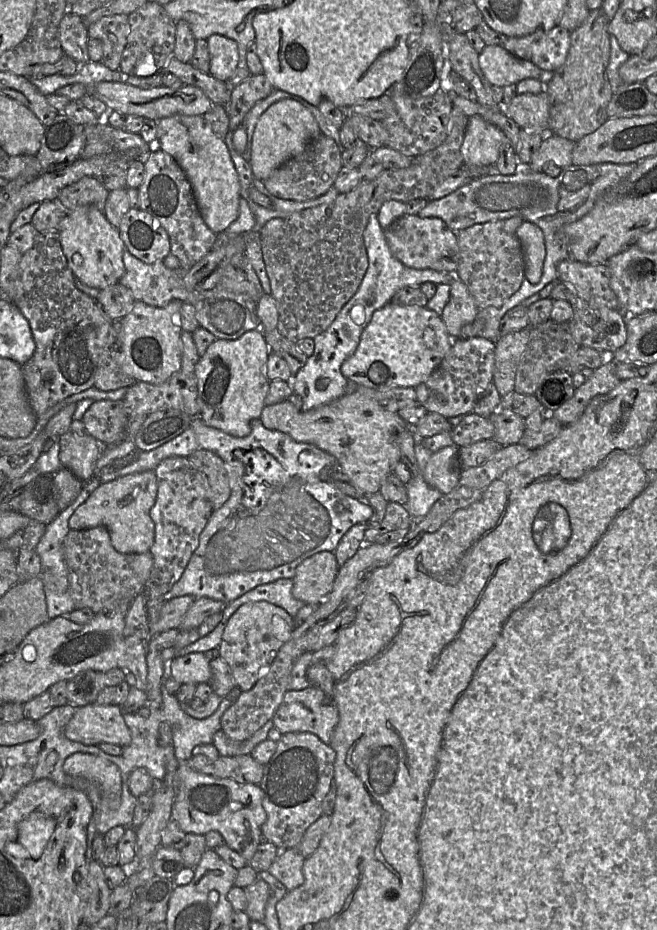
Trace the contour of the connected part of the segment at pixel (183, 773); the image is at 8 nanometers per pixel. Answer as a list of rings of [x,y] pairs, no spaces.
[[[183,762],[179,764],[177,777],[178,790],[172,805],[171,819],[185,833],[205,835],[209,831],[219,832],[224,843],[249,863],[263,841],[261,827],[267,818],[262,806],[263,793],[260,786],[209,776],[193,770]]]

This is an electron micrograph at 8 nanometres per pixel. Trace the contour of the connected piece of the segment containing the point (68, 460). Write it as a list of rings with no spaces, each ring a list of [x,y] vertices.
[[[68,430],[60,437],[62,466],[80,480],[87,481],[95,474],[96,463],[103,452],[102,447],[90,434],[78,436]]]

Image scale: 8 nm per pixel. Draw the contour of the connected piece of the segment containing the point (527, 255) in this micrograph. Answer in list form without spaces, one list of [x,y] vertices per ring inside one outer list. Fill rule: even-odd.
[[[524,220],[517,229],[516,236],[523,250],[525,278],[536,284],[541,278],[546,257],[544,234],[536,224]]]

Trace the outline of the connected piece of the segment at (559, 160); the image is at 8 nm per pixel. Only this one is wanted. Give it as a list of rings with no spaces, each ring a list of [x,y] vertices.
[[[546,134],[545,137],[543,138],[543,142],[539,149],[536,151],[536,153],[533,155],[530,163],[528,165],[523,165],[527,168],[529,168],[531,171],[534,172],[542,172],[543,166],[547,162],[553,162],[557,166],[559,166],[561,169],[573,165],[573,160],[572,160],[572,152],[575,146],[575,142],[557,136],[553,134]]]

